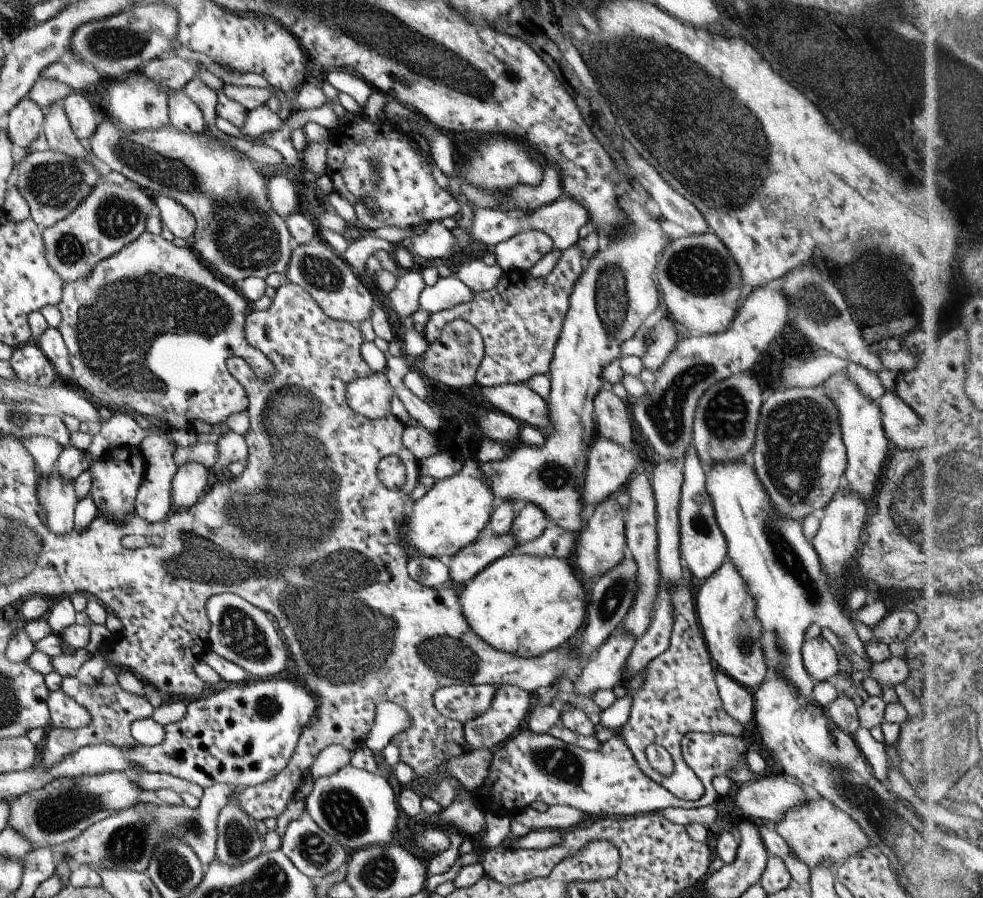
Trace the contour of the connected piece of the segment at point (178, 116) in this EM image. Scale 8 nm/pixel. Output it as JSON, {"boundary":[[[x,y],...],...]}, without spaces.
{"boundary":[[[173,90],[167,99],[168,122],[182,133],[201,134],[203,128],[202,112],[183,94],[181,90]]]}

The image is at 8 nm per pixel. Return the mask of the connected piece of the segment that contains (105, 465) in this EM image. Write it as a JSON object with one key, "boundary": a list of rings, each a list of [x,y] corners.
{"boundary":[[[121,446],[101,458],[92,460],[87,468],[92,480],[88,492],[96,506],[97,515],[105,515],[120,525],[124,523],[124,516],[134,510],[134,500],[142,481],[143,468],[143,458],[134,446]]]}

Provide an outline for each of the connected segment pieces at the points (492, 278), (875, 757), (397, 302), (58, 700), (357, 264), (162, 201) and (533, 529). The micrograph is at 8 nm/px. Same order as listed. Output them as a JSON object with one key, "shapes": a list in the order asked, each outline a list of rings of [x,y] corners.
{"shapes":[[[[474,259],[461,264],[455,277],[463,282],[472,293],[480,293],[493,288],[502,274],[498,264],[487,266],[482,260]]],[[[858,727],[853,734],[853,739],[859,752],[863,754],[865,760],[869,763],[872,775],[887,786],[887,774],[889,770],[886,766],[887,758],[885,752],[885,744],[875,741],[869,735],[869,729]]],[[[407,270],[396,280],[395,288],[388,293],[393,312],[401,324],[403,318],[415,316],[415,302],[424,286],[419,272]]],[[[61,689],[48,694],[46,705],[50,714],[50,728],[75,729],[89,724],[89,714]]],[[[359,237],[356,241],[348,243],[341,257],[358,276],[359,274],[365,273],[364,268],[366,267],[367,259],[375,250],[379,249],[385,249],[391,254],[394,250],[394,246],[376,237]]],[[[151,194],[151,198],[158,208],[160,221],[175,238],[182,238],[190,242],[196,222],[194,216],[175,199],[165,195]]],[[[525,503],[518,507],[509,532],[516,544],[537,538],[549,522],[545,513],[534,504]]]]}

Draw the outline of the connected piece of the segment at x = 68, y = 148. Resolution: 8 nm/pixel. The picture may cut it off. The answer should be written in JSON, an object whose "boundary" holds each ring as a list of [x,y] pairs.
{"boundary":[[[55,104],[49,106],[49,113],[42,124],[43,136],[51,150],[60,152],[74,159],[89,160],[87,153],[79,143],[79,139],[71,132],[64,110]]]}

